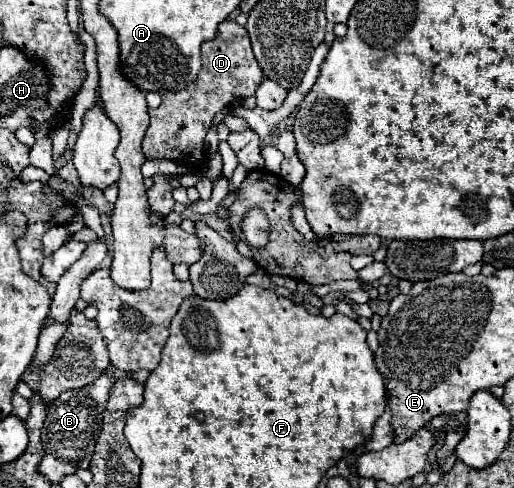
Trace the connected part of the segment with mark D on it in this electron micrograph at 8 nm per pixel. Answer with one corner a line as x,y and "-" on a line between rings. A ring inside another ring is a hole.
225,19
217,29
215,39
201,45
201,71
197,79
181,91
159,91
163,99
161,105
157,109
149,109
151,125
143,139
145,157
153,161
169,159
189,169
205,167
209,157
205,135
211,129
215,115
231,103
251,97
257,83
261,83
261,77
263,73
251,51
247,29
231,19

